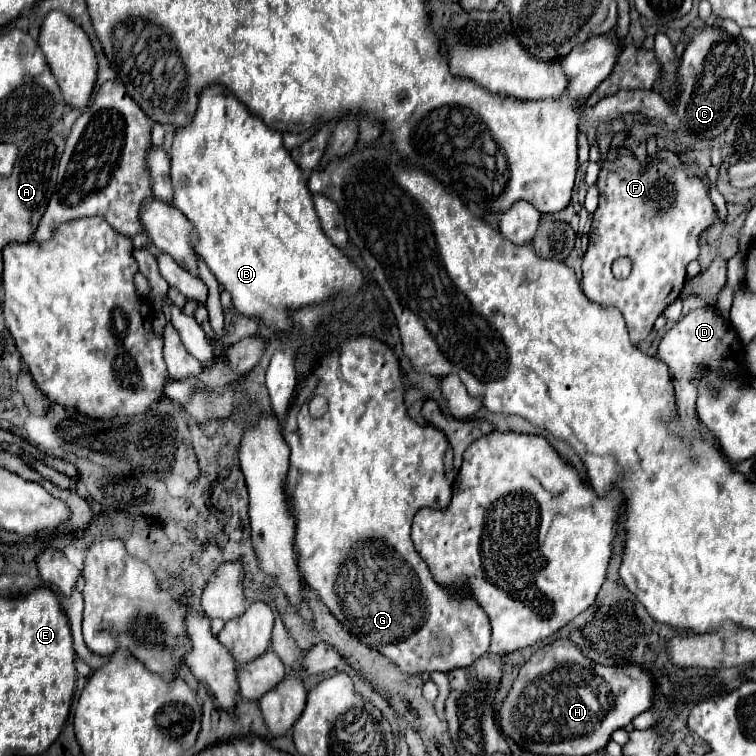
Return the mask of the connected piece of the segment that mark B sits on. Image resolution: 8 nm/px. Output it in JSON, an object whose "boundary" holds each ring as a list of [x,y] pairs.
{"boundary":[[[210,84],[206,86],[202,92],[200,92],[200,98],[198,98],[198,108],[190,120],[188,126],[180,128],[174,136],[174,144],[172,144],[172,150],[170,150],[170,182],[172,182],[172,206],[178,208],[186,218],[188,222],[192,224],[194,228],[194,236],[192,236],[192,246],[196,250],[196,254],[200,258],[204,258],[204,262],[208,264],[208,268],[212,270],[212,274],[216,276],[216,280],[232,294],[232,302],[236,306],[236,310],[244,316],[262,316],[264,322],[270,326],[270,328],[278,328],[278,330],[288,330],[290,328],[290,320],[286,316],[288,310],[296,310],[296,308],[302,308],[306,304],[320,304],[320,302],[326,302],[326,300],[332,300],[340,294],[354,294],[360,286],[362,286],[362,272],[350,262],[350,258],[344,256],[344,252],[340,252],[332,242],[330,238],[322,232],[320,228],[320,222],[318,222],[318,216],[314,212],[314,206],[312,206],[312,194],[310,190],[306,188],[306,178],[302,176],[302,170],[294,164],[290,152],[284,148],[282,144],[282,134],[278,130],[272,130],[268,128],[262,118],[258,118],[256,114],[252,114],[242,102],[238,102],[238,98],[226,90],[224,86],[220,84]]]}

